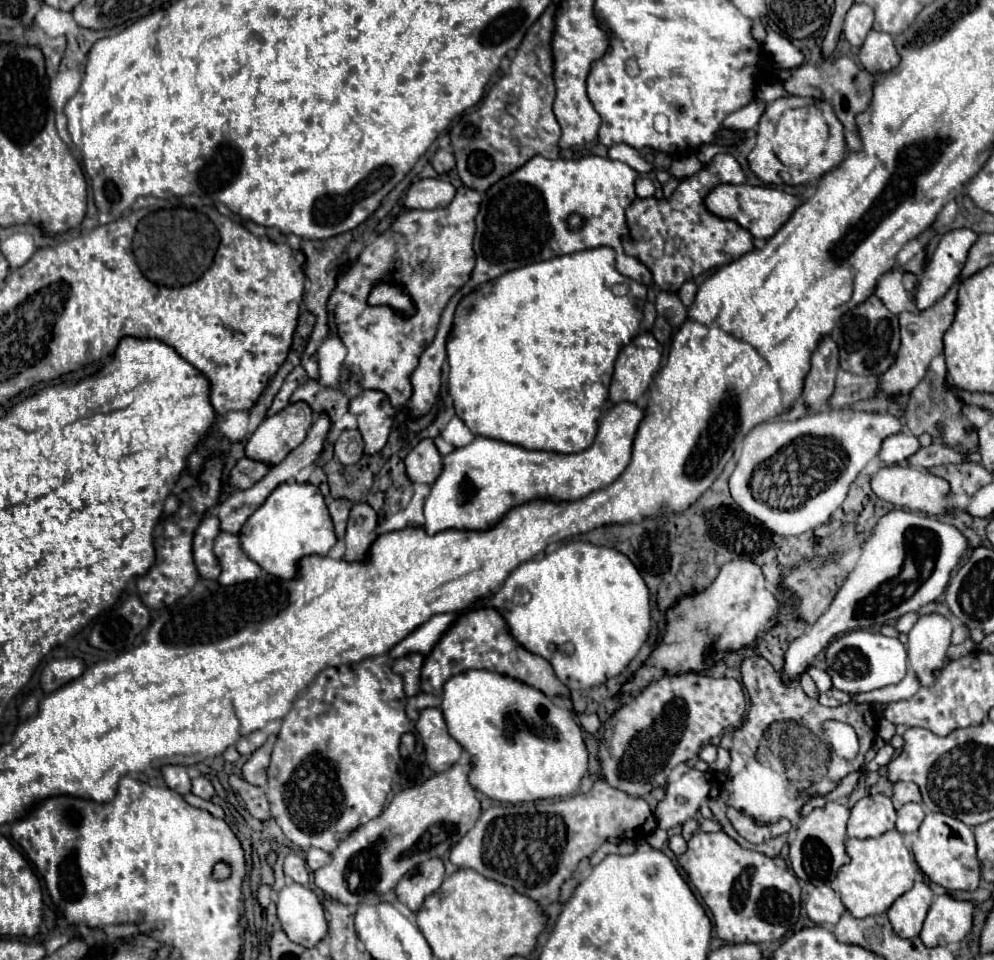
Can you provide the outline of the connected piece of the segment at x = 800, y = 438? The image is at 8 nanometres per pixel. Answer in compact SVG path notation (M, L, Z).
M839 409L833 413L819 411L807 413L797 421L761 423L761 427L753 427L753 431L749 431L743 439L741 457L729 479L731 497L745 513L761 521L771 531L779 535L801 535L823 525L831 517L831 513L843 503L849 485L855 481L859 471L879 455L883 439L901 431L903 425L895 415L865 413L855 409Z

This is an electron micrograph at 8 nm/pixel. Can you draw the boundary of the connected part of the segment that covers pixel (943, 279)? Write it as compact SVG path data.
M953 229L941 237L933 257L925 265L915 287L917 311L931 307L949 291L965 265L969 247L975 241L977 233L969 229Z

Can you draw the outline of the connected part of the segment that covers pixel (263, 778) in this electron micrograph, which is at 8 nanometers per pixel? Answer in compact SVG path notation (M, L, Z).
M271 735L263 747L259 747L241 767L243 771L243 779L251 785L257 787L265 787L267 783L267 767L269 767L269 757L271 757L271 749L275 745L275 735Z

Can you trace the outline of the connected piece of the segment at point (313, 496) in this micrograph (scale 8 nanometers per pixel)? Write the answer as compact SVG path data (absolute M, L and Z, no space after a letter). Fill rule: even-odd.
M281 483L247 519L239 533L243 551L267 573L279 579L297 577L297 563L307 555L327 555L337 543L335 529L319 487L311 483Z

